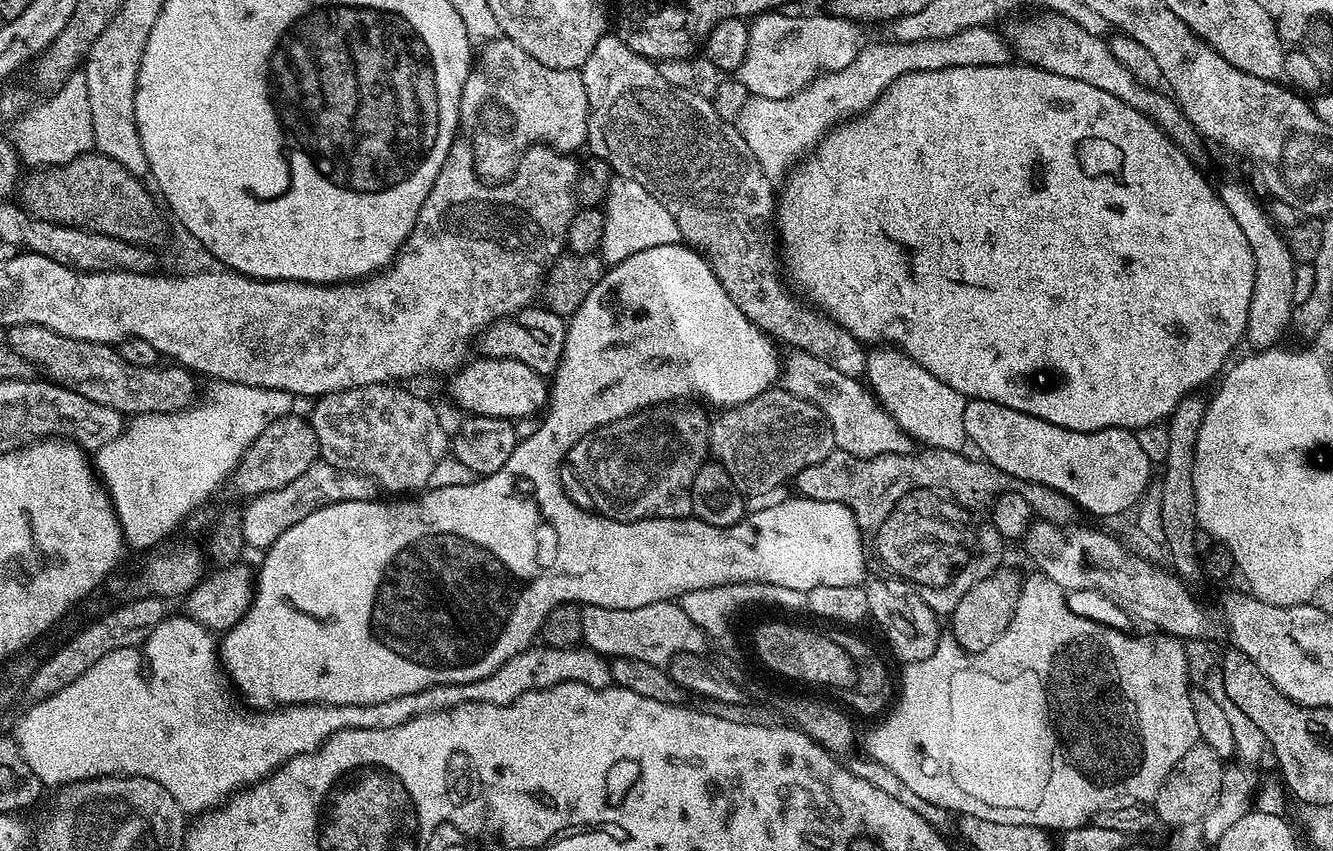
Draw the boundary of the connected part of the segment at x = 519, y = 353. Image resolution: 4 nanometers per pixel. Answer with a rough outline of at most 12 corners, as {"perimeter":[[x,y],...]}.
{"perimeter":[[543,306],[487,325],[485,353],[548,378],[568,326]]}

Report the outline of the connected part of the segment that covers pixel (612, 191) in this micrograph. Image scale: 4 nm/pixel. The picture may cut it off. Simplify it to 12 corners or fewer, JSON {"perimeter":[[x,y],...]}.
{"perimeter":[[612,178],[598,256],[611,266],[681,243],[638,182]]}

